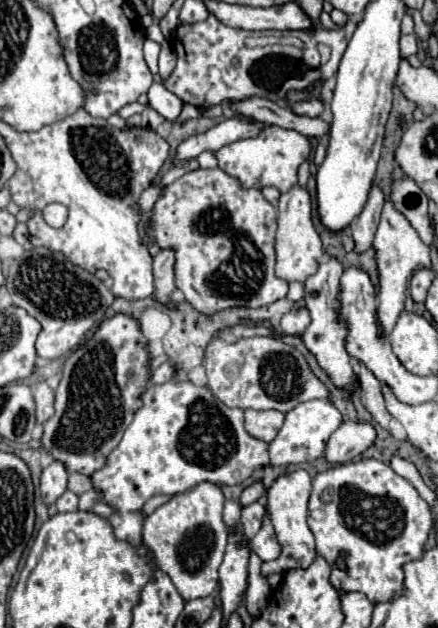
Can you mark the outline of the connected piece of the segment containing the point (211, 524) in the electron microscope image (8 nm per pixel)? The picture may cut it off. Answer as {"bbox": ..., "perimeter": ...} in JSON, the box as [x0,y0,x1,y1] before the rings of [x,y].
{"bbox":[143,482,227,600],"perimeter":[[[211,482],[173,496],[167,504],[149,514],[143,522],[143,542],[151,548],[157,566],[171,578],[183,600],[209,596],[217,590],[217,568],[227,544],[227,526],[221,520],[223,492]]]}

